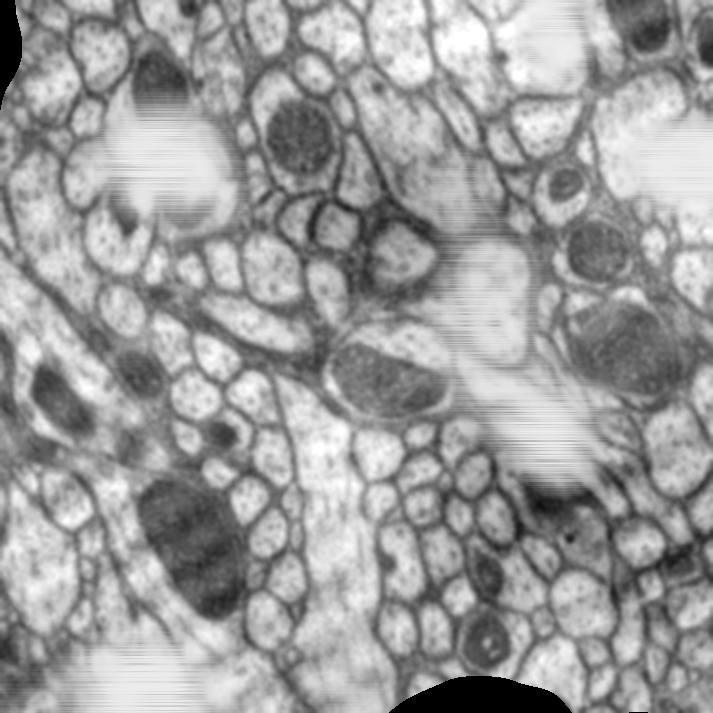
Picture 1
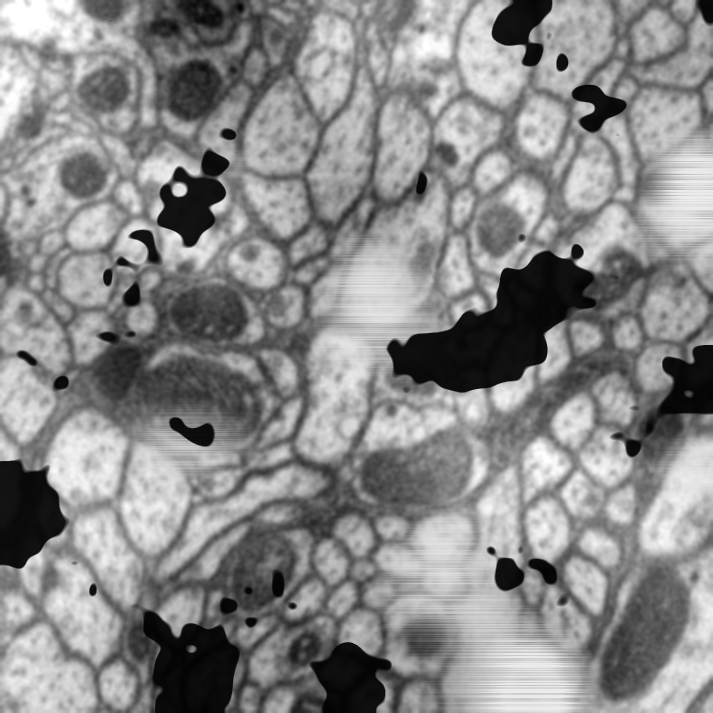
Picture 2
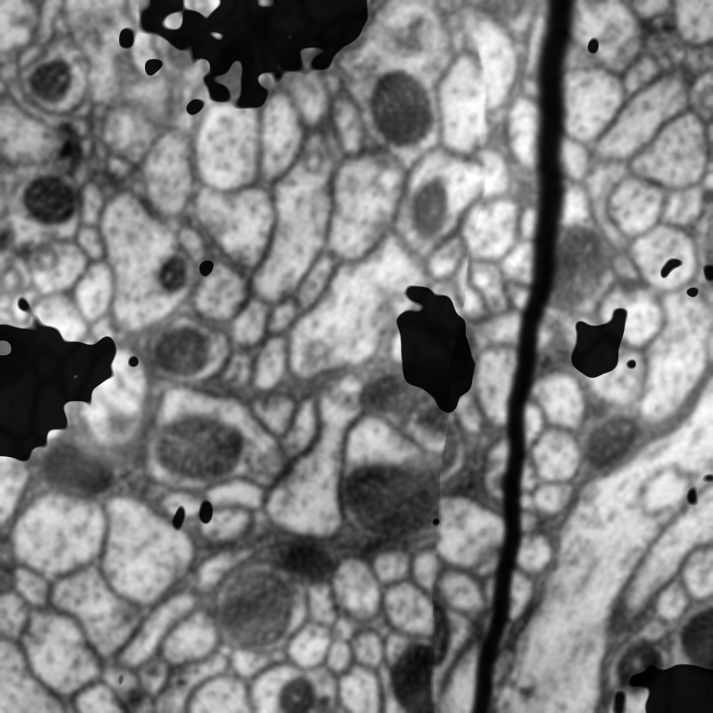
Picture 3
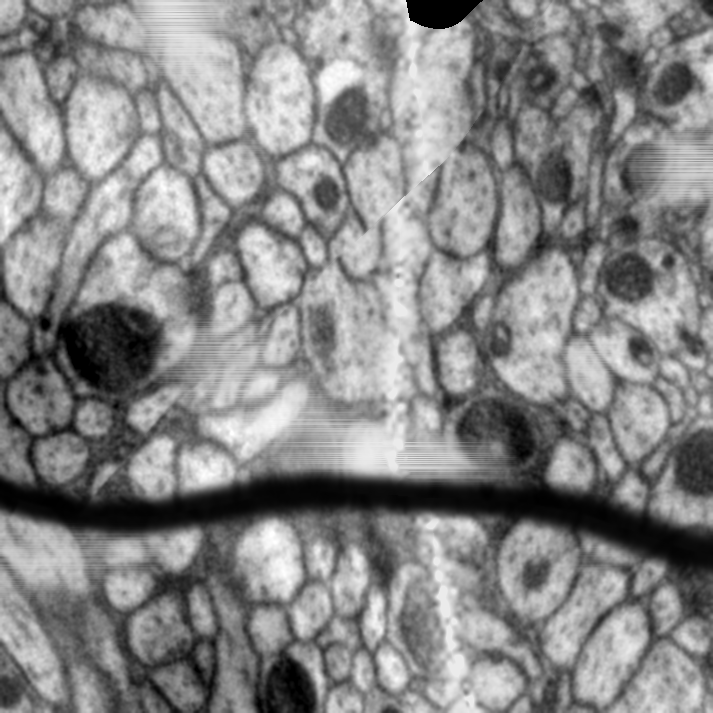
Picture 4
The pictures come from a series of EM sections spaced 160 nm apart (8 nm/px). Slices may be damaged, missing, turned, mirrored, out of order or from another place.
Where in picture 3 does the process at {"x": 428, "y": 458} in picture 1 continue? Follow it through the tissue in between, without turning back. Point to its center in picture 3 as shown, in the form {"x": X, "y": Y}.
{"x": 407, "y": 610}

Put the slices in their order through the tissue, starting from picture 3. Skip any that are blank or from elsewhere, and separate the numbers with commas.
3, 4, 2, 1

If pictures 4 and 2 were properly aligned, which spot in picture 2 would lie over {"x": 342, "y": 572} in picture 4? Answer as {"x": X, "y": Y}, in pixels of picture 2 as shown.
{"x": 370, "y": 541}

